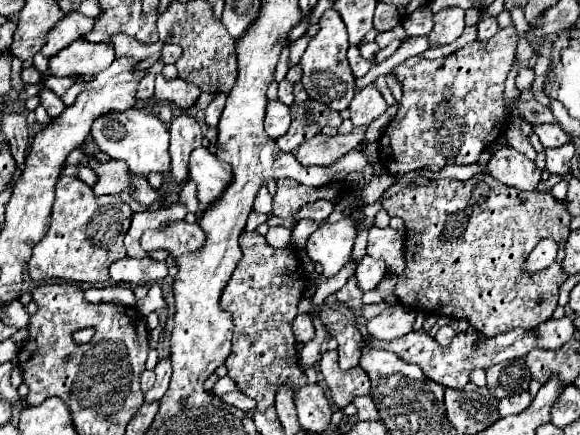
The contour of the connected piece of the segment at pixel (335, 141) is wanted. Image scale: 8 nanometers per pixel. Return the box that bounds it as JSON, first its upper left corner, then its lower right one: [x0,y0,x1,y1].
[293,128,367,166]

